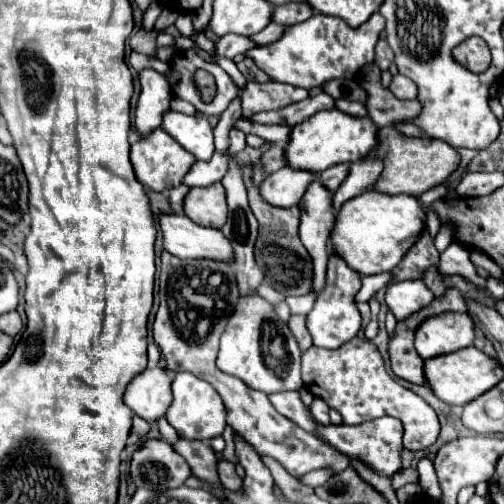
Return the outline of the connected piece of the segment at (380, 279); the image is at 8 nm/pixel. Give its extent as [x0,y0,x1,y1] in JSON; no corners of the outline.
[355,273,391,301]

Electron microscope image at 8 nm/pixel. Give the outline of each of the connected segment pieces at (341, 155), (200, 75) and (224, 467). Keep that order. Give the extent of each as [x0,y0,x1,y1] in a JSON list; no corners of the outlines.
[[285,109,377,173],[195,71,217,103],[219,459,241,491]]

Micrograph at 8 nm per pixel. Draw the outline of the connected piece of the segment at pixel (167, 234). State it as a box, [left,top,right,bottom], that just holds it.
[161,215,233,265]

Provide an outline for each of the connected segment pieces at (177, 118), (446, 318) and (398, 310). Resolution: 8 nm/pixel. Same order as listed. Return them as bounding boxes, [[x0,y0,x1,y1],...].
[[161,111,213,159],[415,313,475,359],[385,279,433,319]]

